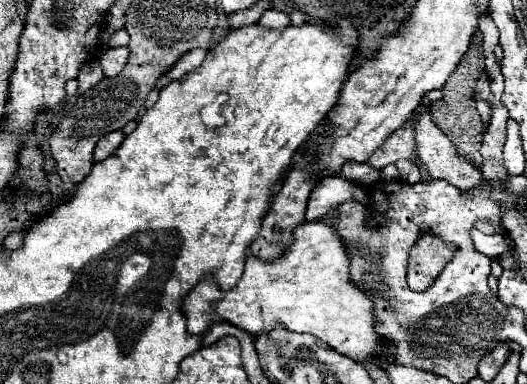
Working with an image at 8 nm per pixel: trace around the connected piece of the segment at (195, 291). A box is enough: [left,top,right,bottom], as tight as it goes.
[181,211,393,367]

